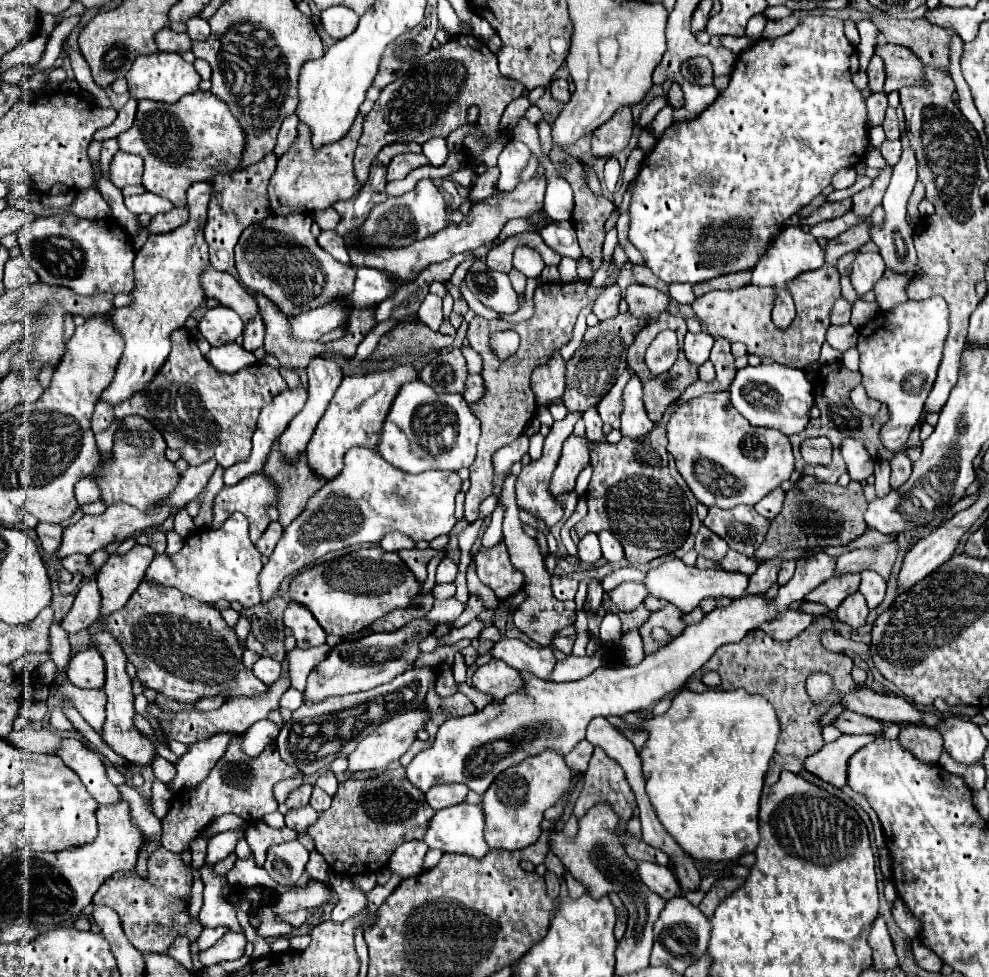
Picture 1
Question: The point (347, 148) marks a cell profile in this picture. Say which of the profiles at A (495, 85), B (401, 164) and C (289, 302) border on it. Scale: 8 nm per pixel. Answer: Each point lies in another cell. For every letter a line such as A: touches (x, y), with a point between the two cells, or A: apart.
A: touches (354, 152)
B: apart
C: touches (291, 213)

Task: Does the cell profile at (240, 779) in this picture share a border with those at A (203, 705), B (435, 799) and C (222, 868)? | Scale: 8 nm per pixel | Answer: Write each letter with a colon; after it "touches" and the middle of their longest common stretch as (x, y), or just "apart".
A: apart
B: apart
C: apart

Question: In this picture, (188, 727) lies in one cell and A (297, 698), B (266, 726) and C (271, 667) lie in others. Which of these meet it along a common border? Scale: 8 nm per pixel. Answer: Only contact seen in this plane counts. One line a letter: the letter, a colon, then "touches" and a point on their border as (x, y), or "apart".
A: touches (282, 695)
B: touches (255, 723)
C: touches (276, 680)

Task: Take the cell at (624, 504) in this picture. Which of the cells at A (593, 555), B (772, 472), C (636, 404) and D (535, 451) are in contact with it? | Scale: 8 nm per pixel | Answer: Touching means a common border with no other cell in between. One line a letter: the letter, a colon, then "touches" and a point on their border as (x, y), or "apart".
A: touches (588, 533)
B: touches (666, 428)
C: touches (639, 438)
D: apart

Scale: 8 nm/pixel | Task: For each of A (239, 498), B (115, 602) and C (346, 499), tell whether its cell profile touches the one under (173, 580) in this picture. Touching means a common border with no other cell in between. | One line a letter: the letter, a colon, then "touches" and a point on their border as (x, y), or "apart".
A: touches (230, 516)
B: touches (149, 565)
C: touches (259, 583)

